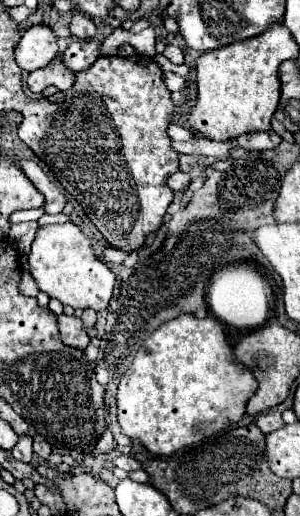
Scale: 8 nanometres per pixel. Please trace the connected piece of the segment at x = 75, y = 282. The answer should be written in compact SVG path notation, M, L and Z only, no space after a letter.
M71 221L63 225L47 225L37 231L29 253L29 271L43 293L59 299L63 305L69 305L73 309L89 307L95 311L103 311L113 297L113 271L97 259L91 241Z

